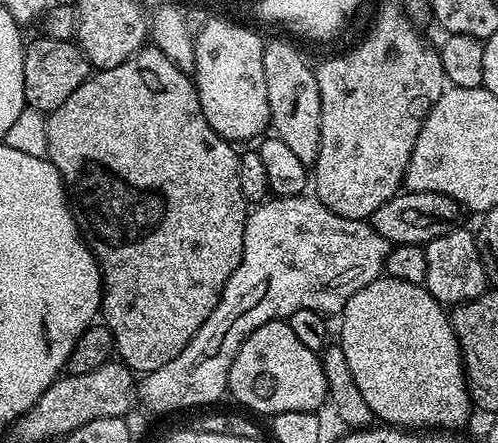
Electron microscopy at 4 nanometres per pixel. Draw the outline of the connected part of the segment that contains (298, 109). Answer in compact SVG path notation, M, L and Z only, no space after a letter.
M270 40L263 45L265 94L271 111L270 127L301 162L314 165L321 146L321 90L317 86L314 67L291 40Z

